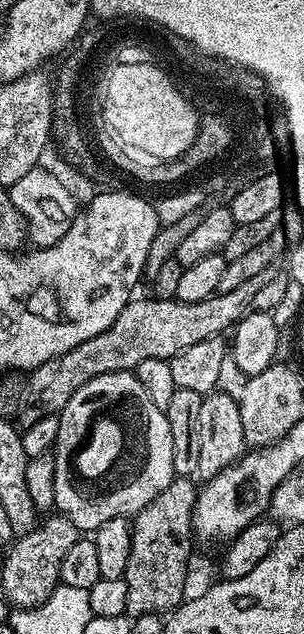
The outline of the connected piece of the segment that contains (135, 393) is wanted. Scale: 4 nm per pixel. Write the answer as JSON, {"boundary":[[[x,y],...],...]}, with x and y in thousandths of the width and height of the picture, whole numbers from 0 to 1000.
{"boundary":[[[434,585],[339,588],[313,596],[299,596],[280,607],[263,609],[230,625],[217,640],[188,656],[194,666],[194,685],[188,699],[171,708],[181,722],[181,801],[204,814],[217,814],[247,831],[260,833],[270,841],[306,842],[339,823],[365,823],[365,817],[438,817],[454,808],[470,806],[549,765],[576,756],[569,741],[569,699],[563,697],[563,672],[549,666],[543,651],[533,644],[510,640],[497,628],[484,628],[484,615],[451,599]]]}

